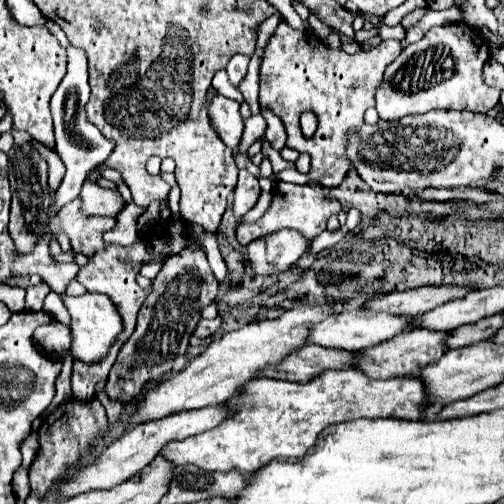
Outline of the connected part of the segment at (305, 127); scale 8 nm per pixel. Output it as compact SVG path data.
M303 112L303 114L301 114L301 130L303 130L303 134L305 134L305 136L313 136L315 128L317 128L317 118L315 118L315 114L313 114L313 112Z

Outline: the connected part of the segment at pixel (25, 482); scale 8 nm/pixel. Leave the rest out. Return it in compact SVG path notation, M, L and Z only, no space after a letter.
M20 466L13 475L12 488L19 500L25 500L30 492L29 469Z

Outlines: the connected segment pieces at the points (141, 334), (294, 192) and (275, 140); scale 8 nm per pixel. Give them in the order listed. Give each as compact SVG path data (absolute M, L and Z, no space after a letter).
M197 250L181 252L181 256L171 256L163 262L159 274L153 280L149 300L145 298L133 336L121 348L117 362L113 364L107 378L107 396L129 404L145 386L147 380L159 378L171 372L173 360L183 356L189 346L193 326L201 320L201 310L215 301L219 282L209 268L206 255Z
M277 182L275 190L273 190L273 200L267 208L267 212L257 220L257 222L243 222L237 228L237 240L241 246L247 246L253 240L265 238L277 230L283 228L293 228L297 232L301 232L303 236L309 236L309 240L313 240L315 236L319 236L325 230L327 218L331 214L339 214L341 212L341 204L337 198L333 198L327 190L325 192L317 192L309 186L297 186L297 184L287 184L287 182Z
M263 110L261 114L263 114L263 118L267 120L265 138L269 140L269 144L271 144L271 146L277 146L277 150L281 150L281 148L283 148L283 144L285 144L285 126L283 126L283 122L281 122L273 112Z

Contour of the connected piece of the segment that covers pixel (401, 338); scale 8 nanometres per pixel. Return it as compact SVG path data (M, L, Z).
M415 328L413 332L409 330L409 332L403 332L403 334L397 334L391 340L385 340L385 342L377 344L375 348L359 350L349 368L361 370L363 374L367 374L371 378L383 378L383 380L409 376L409 374L421 370L423 366L427 366L431 362L437 362L443 356L445 336L449 336L449 334L447 332L429 332L425 328Z

